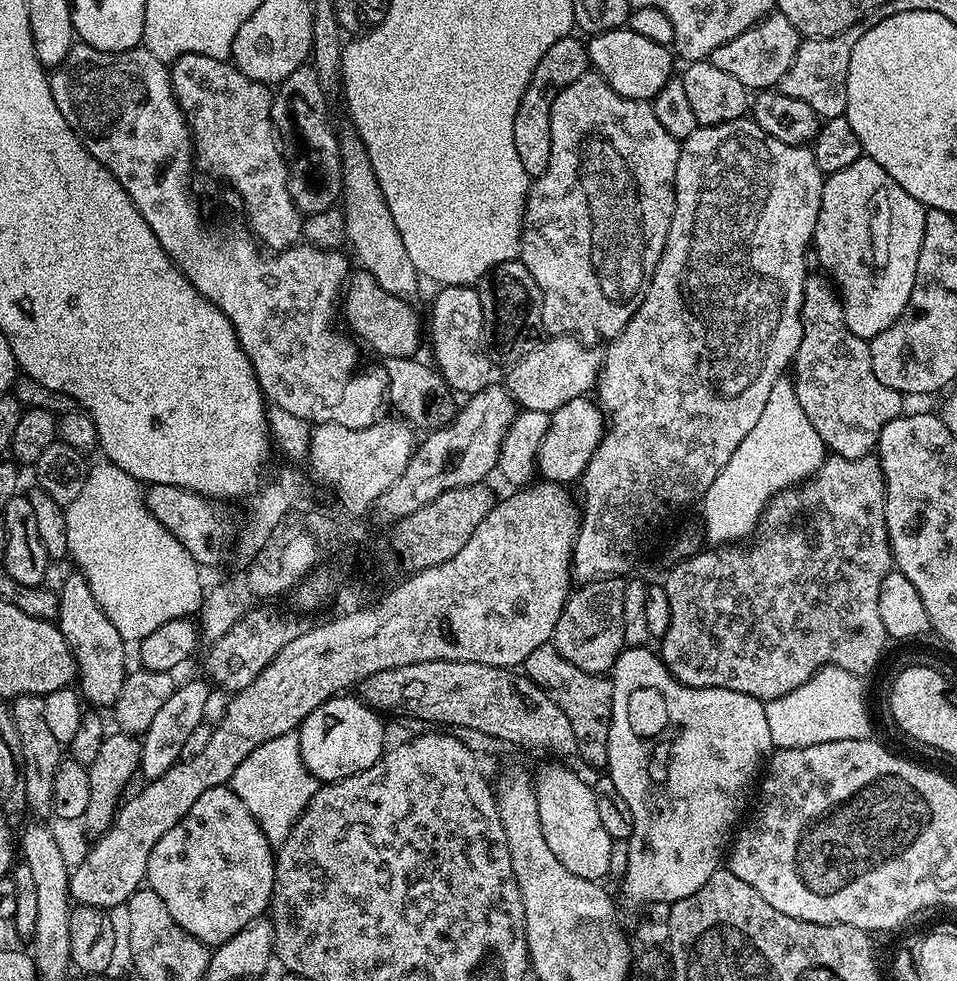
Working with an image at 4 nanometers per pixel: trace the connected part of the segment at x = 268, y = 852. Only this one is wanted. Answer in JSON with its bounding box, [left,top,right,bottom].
[146,786,275,946]

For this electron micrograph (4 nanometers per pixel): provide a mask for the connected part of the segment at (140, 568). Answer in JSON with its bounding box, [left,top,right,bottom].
[65,463,202,642]

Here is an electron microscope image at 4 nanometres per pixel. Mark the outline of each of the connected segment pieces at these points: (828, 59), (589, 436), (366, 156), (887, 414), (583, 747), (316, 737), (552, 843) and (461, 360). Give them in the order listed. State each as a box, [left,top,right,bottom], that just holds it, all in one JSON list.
[[778,27,861,120],[536,396,606,486],[338,126,422,298],[794,274,905,458],[522,644,614,770],[300,694,386,784],[534,762,614,881],[432,284,494,394]]

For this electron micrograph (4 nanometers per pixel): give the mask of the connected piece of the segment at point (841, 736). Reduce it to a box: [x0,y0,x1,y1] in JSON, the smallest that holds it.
[767,668,873,748]

